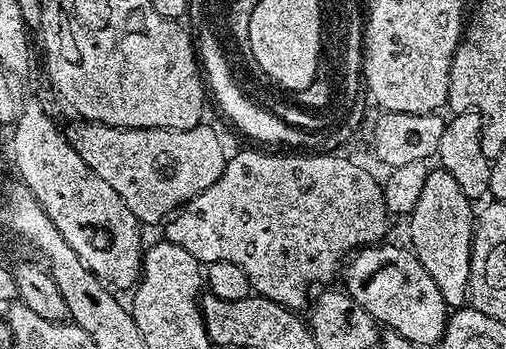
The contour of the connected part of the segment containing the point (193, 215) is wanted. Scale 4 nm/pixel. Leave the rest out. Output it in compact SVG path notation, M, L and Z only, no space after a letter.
M246 149L243 153L236 154L235 157L233 154L227 160L220 179L216 179L216 183L212 183L212 187L208 187L208 191L200 191L200 195L196 195L188 204L183 205L165 222L166 233L164 233L164 237L165 240L184 247L184 251L188 251L188 255L195 257L199 263L211 261L236 263L236 267L240 267L240 271L244 271L244 275L248 277L250 288L257 296L272 299L272 303L283 305L286 309L302 311L307 308L308 302L311 300L310 288L313 285L318 285L317 287L329 286L333 282L330 280L337 273L339 276L343 272L344 262L348 255L366 248L367 245L379 244L385 238L382 236L385 235L390 221L392 222L392 217L386 211L384 195L382 194L382 181L379 178L374 178L364 166L357 165L356 162L349 161L346 157L334 157L336 155L333 152L282 156L286 157L265 157L264 154L257 153L254 149Z

